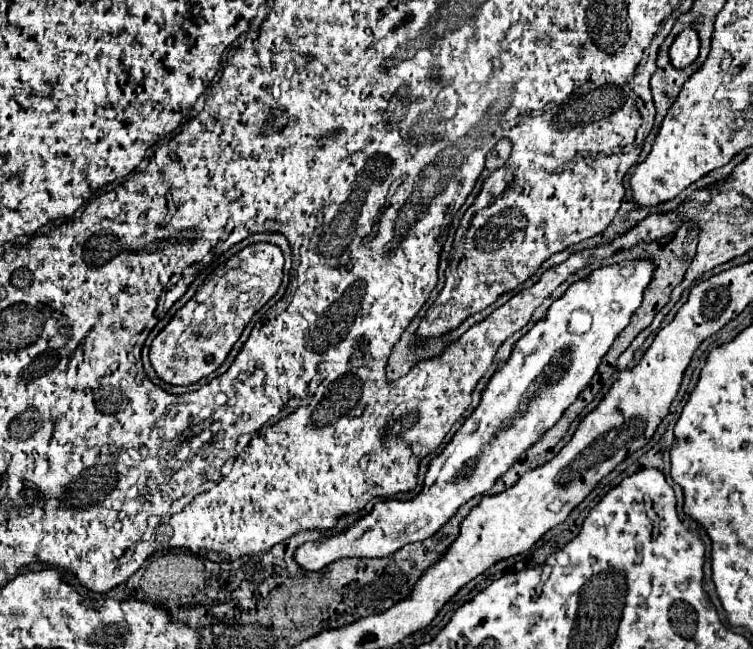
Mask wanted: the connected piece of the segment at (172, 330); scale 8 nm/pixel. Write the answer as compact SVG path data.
M253 243L230 259L239 260L239 267L227 271L218 280L209 299L203 302L203 285L200 286L195 297L185 303L153 339L149 359L165 383L193 385L213 373L225 361L251 317L277 293L283 279L283 253L277 245Z

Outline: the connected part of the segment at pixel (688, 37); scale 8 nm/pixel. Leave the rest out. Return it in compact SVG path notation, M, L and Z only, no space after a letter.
M689 25L675 37L669 49L669 57L675 67L687 67L697 59L697 55L699 55L699 33L695 31L693 25Z

